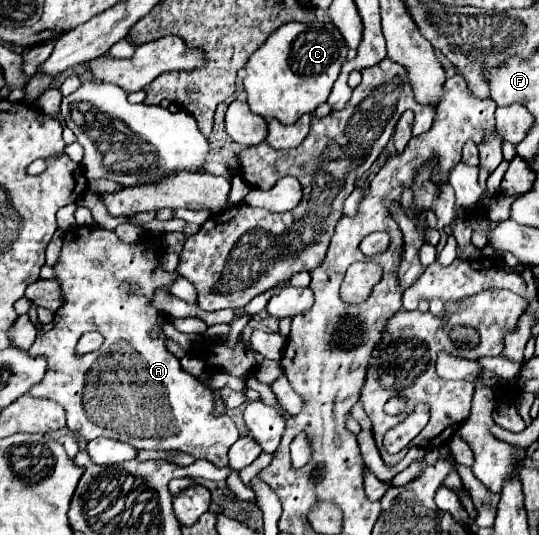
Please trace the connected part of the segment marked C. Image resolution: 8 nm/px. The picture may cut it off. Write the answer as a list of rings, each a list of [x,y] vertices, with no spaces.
[[[317,18],[311,24],[289,22],[281,26],[251,54],[245,66],[247,76],[243,86],[251,112],[265,120],[277,118],[281,124],[293,124],[299,116],[315,112],[317,106],[327,102],[347,60],[347,50],[347,42],[343,42],[343,36],[331,26],[329,18]]]

